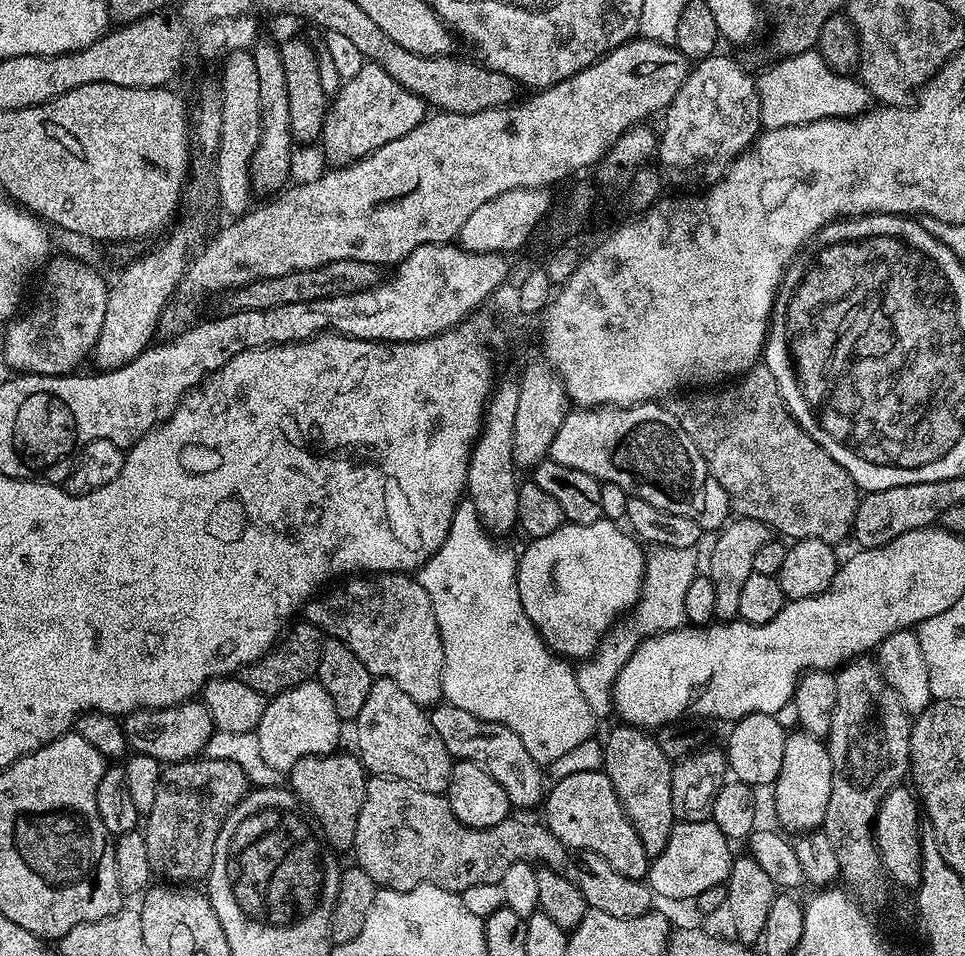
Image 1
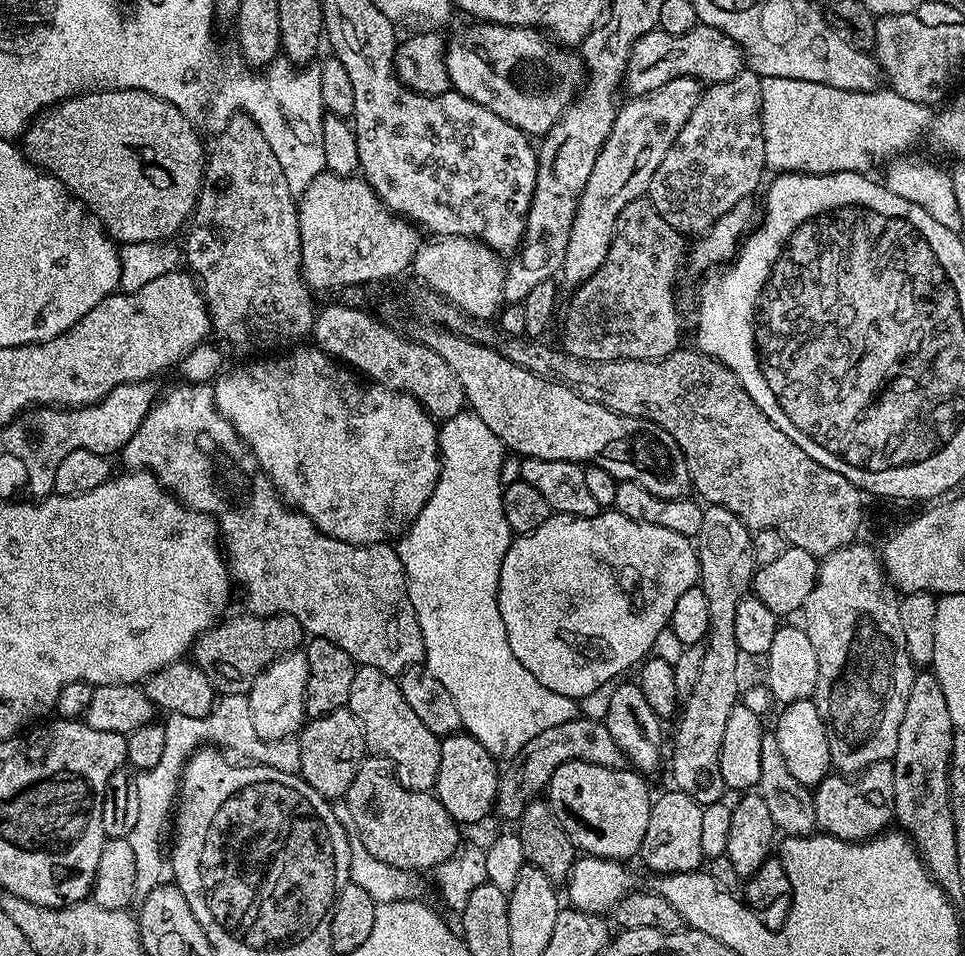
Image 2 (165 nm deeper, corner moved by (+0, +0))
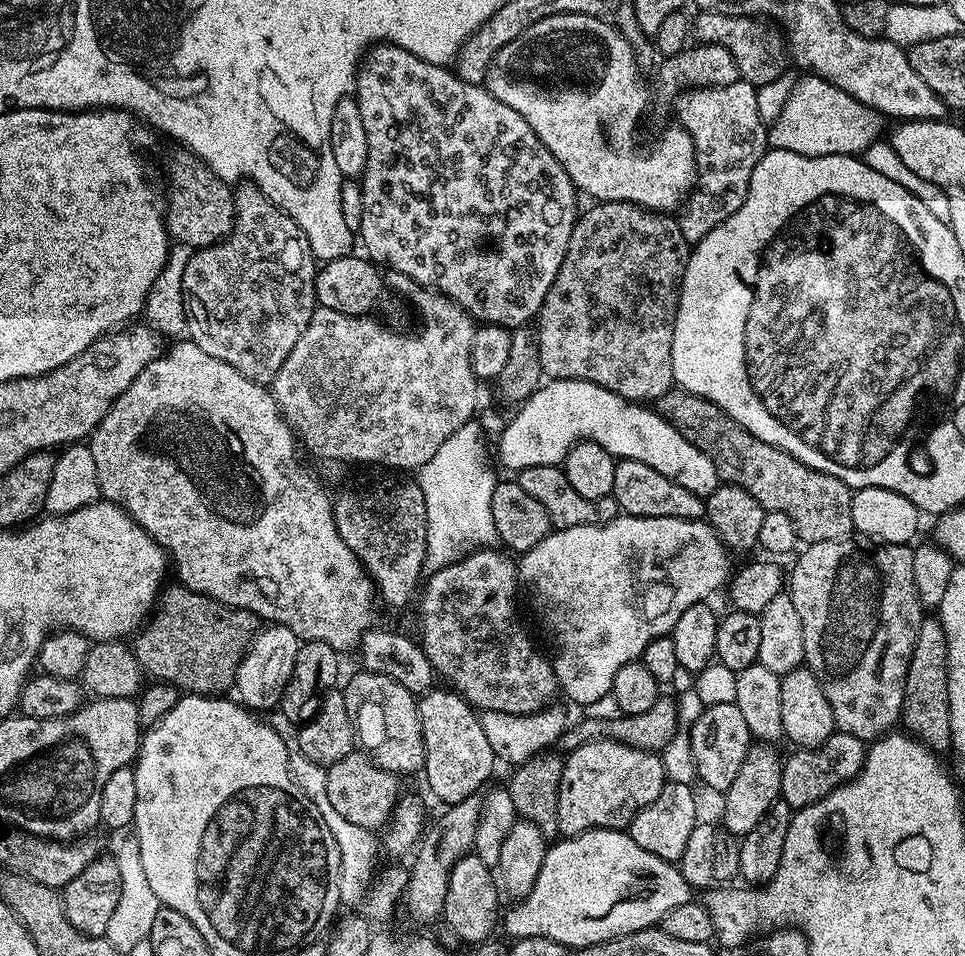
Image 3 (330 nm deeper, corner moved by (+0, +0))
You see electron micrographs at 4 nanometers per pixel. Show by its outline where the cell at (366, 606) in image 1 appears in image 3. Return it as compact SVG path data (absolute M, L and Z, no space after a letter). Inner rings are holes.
M184 338L181 344L173 346L169 352L161 351L146 366L146 370L142 370L142 374L138 374L138 378L134 378L134 382L130 382L130 390L126 390L126 394L119 396L114 402L114 406L110 406L110 410L106 414L106 418L102 418L102 422L98 425L90 439L87 441L90 454L94 454L94 466L98 469L98 486L100 487L100 495L103 499L108 500L111 504L116 504L119 508L124 509L138 526L142 526L142 530L146 530L150 534L150 538L154 538L158 542L158 546L162 546L164 551L168 553L168 559L171 567L174 569L176 576L181 585L195 592L202 593L203 596L214 598L218 602L228 604L232 608L241 608L242 610L250 610L257 618L264 622L272 624L281 624L290 630L294 630L294 634L299 636L301 641L313 640L314 642L326 642L331 648L337 650L345 650L344 648L355 649L359 645L364 633L369 631L368 624L368 608L372 608L378 604L378 593L376 585L372 582L367 570L360 565L360 559L354 554L354 550L350 550L350 546L346 546L346 542L342 540L342 534L338 534L338 526L336 519L332 517L333 497L328 496L326 489L320 485L320 480L304 465L304 460L300 457L300 452L296 449L298 445L297 437L294 435L293 429L282 415L282 409L276 405L276 399L273 398L271 391L265 385L254 382L250 378L246 378L246 374L238 374L238 370L234 370L234 366L230 366L226 362L222 362L222 358L214 358L210 354L206 354L206 350L202 350L190 338Z

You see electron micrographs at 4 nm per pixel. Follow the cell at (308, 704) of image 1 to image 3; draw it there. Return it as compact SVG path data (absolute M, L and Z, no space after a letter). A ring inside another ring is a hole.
M281 624L261 627L252 639L252 645L242 658L236 671L235 695L239 703L249 710L272 710L283 701L284 691L294 674L294 662L302 641L299 636Z

